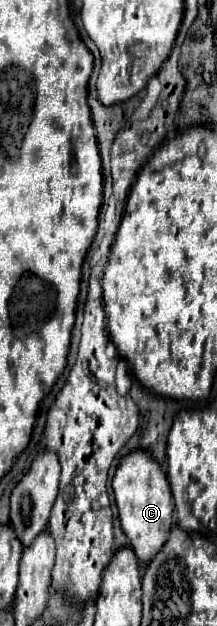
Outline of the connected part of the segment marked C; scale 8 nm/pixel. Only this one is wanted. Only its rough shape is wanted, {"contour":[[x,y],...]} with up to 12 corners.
{"contour":[[145,449],[113,477],[119,519],[141,563],[163,547],[173,497]]}

